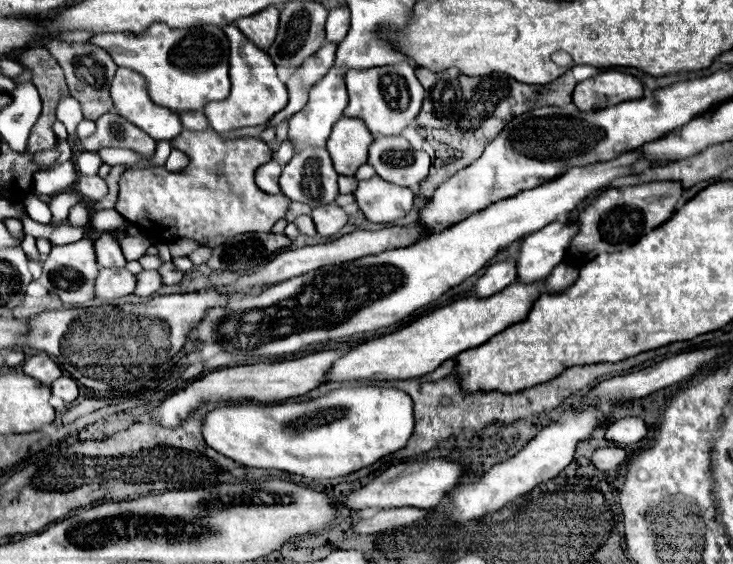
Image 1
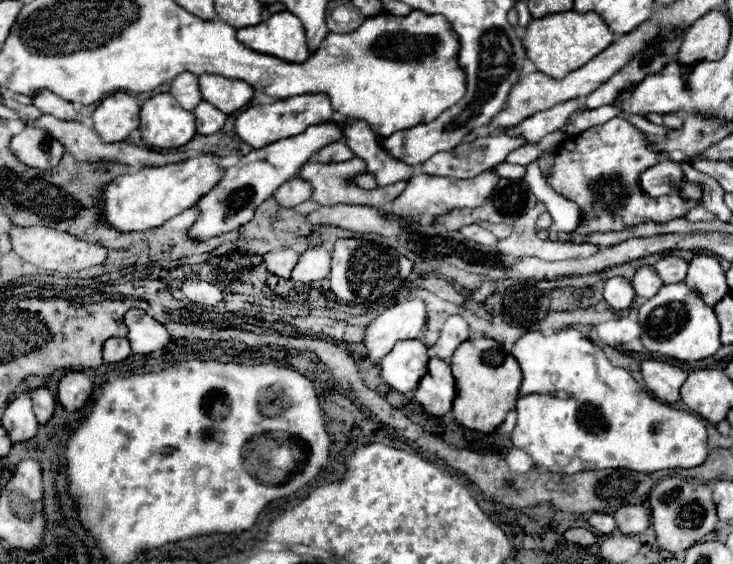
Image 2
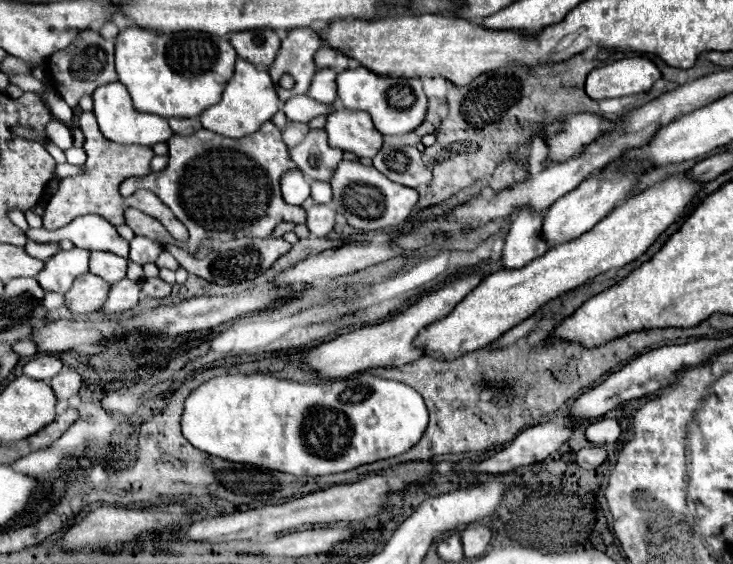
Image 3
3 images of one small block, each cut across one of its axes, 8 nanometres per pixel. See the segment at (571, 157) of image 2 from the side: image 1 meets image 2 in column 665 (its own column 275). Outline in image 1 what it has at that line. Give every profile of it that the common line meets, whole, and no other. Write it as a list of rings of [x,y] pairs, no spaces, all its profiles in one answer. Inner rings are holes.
[[[184,130],[171,144],[190,158],[184,170],[168,172],[158,166],[126,170],[120,178],[116,212],[128,222],[134,222],[154,242],[172,242],[174,238],[202,242],[214,236],[270,232],[270,228],[286,216],[290,200],[270,196],[254,182],[254,172],[274,156],[270,146],[260,138],[224,138],[214,130]]]

